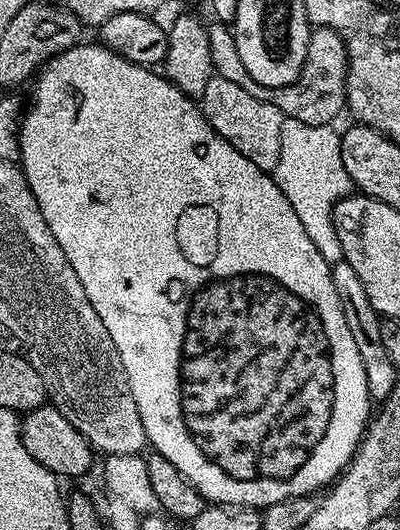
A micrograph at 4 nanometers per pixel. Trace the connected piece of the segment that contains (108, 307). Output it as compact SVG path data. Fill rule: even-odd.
M79 43L73 45L71 49L66 49L58 53L51 61L46 62L37 74L34 85L34 98L25 110L20 122L20 132L18 135L18 147L20 150L20 168L26 177L28 187L32 195L36 195L36 203L44 215L44 223L56 235L56 243L60 243L60 251L72 263L72 271L84 283L84 291L96 307L96 315L104 319L104 327L108 327L108 335L112 335L112 343L116 343L116 351L120 351L120 359L124 363L124 371L128 375L128 387L132 387L132 399L136 399L136 411L140 411L140 423L144 423L146 440L149 448L155 453L164 455L168 463L176 466L176 471L184 475L200 491L200 495L205 497L207 502L216 505L245 505L247 509L257 509L259 511L267 509L272 503L280 503L284 499L293 497L309 497L317 494L317 489L325 490L327 486L338 480L340 474L346 466L354 460L354 454L358 451L358 446L362 444L362 438L368 428L368 422L372 417L372 402L368 391L368 379L364 375L364 359L360 359L360 351L356 347L356 339L352 339L352 331L348 327L348 319L344 319L344 307L340 303L340 295L336 295L336 283L334 282L334 271L331 262L316 251L316 243L308 239L308 231L304 231L304 226L296 216L296 211L292 211L292 203L284 199L284 191L274 182L273 176L269 172L260 170L246 159L244 155L224 140L209 125L208 119L202 112L199 102L190 97L180 87L173 85L161 72L145 65L137 65L128 59L124 59L119 53L114 53L101 43L86 45Z

